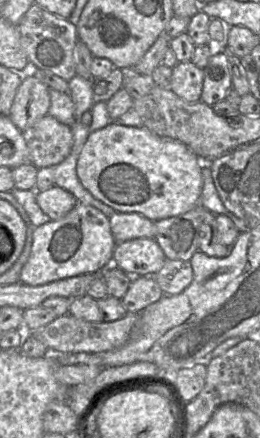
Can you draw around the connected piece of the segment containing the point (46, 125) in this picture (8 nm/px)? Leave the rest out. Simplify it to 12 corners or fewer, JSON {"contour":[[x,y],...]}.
{"contour":[[48,114],[22,131],[38,169],[63,162],[71,127]]}

